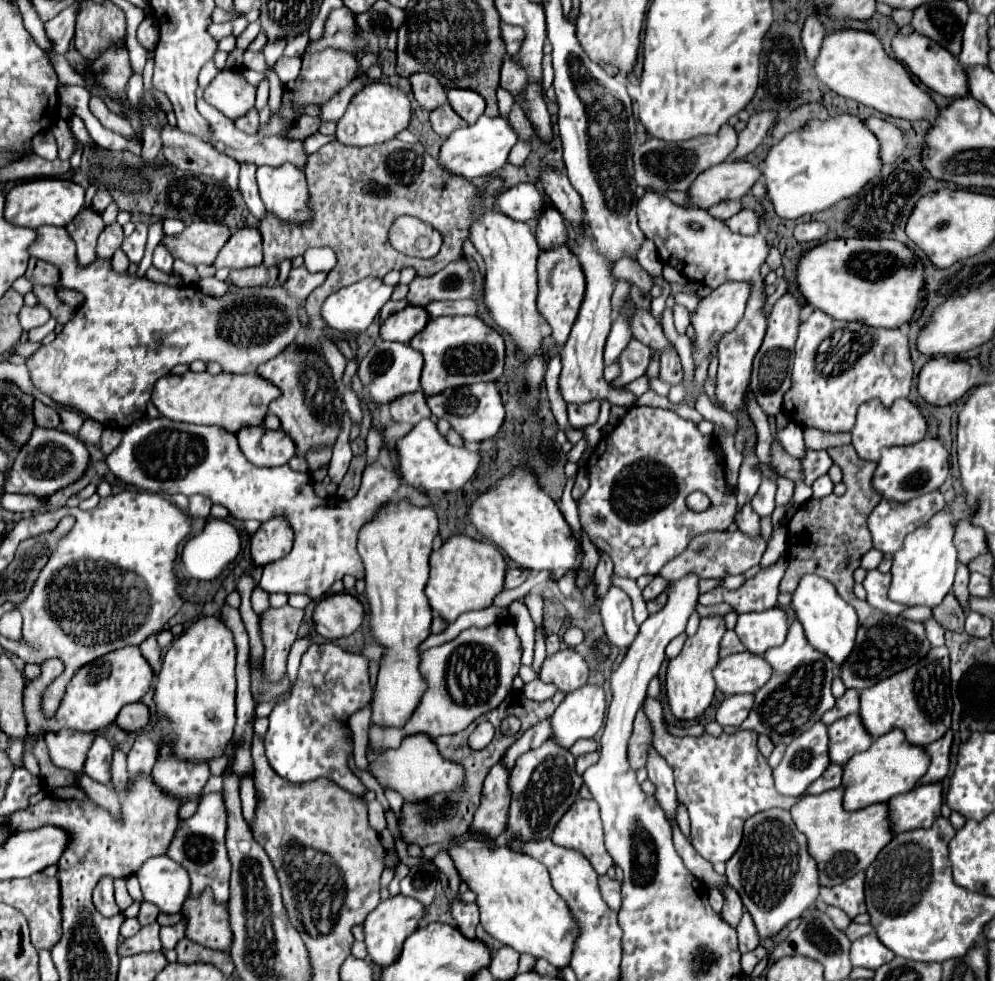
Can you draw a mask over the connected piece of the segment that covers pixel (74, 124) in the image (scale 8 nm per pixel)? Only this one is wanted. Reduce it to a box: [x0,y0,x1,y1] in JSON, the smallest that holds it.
[69,118,96,146]

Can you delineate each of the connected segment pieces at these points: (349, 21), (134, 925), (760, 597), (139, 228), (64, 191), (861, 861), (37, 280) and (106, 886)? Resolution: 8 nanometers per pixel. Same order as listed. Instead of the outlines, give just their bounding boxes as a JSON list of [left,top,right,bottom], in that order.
[[306,6,368,56],[120,918,142,938],[700,556,786,614],[120,222,148,264],[6,178,86,228],[790,786,892,886],[26,258,60,286],[94,876,120,916]]

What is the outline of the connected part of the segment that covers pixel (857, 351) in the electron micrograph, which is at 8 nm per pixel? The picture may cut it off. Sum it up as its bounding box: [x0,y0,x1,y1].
[784,310,912,432]

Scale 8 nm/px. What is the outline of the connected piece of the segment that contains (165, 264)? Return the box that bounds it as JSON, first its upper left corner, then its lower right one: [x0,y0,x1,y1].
[152,244,172,272]

